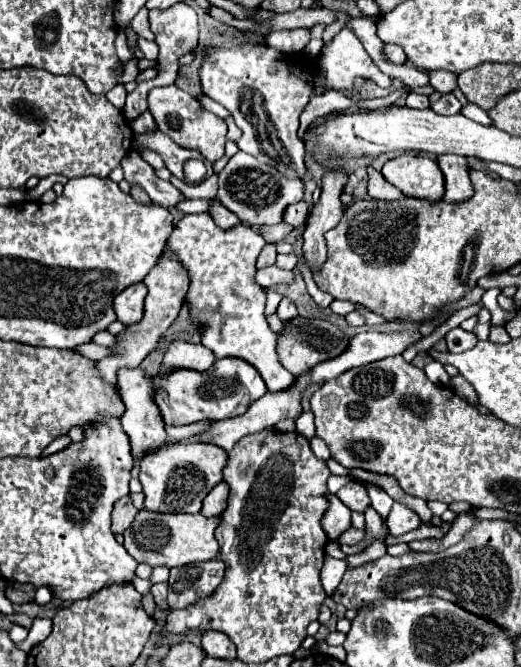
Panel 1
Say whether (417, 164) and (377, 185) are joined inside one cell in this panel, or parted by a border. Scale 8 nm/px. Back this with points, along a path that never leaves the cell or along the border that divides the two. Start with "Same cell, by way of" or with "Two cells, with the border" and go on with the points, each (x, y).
Two cells, with the border (381, 171), (386, 181), (397, 187), (403, 195)

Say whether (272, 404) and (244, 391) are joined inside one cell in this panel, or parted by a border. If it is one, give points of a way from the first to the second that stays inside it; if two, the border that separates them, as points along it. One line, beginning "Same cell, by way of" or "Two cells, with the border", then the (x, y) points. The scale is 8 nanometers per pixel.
Two cells, with the border (211, 422), (223, 421), (224, 419), (244, 415), (252, 406), (252, 403), (263, 397), (267, 392)

